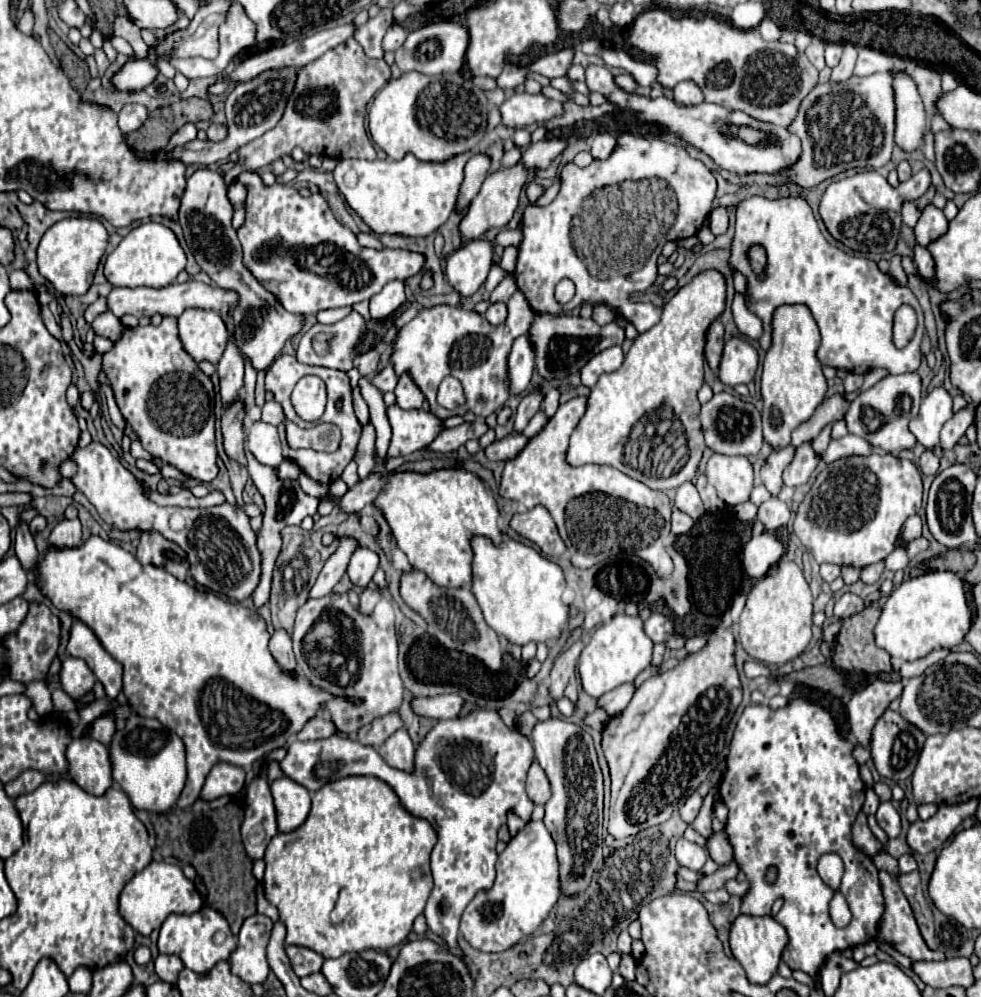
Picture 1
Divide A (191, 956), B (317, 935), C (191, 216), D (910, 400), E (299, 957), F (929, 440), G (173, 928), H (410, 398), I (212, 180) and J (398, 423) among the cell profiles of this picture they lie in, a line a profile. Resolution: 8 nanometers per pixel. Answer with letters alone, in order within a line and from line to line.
A G
B
C I
D
E
F
H
J

